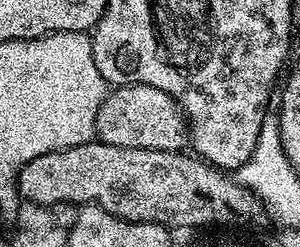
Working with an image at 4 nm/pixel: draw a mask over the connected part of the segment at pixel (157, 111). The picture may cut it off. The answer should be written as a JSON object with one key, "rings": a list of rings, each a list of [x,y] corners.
{"rings":[[[141,82],[120,84],[113,92],[105,93],[104,102],[94,112],[94,134],[97,139],[106,144],[114,144],[118,148],[146,148],[147,150],[179,151],[180,138],[182,142],[182,114],[175,98],[153,86]]]}

